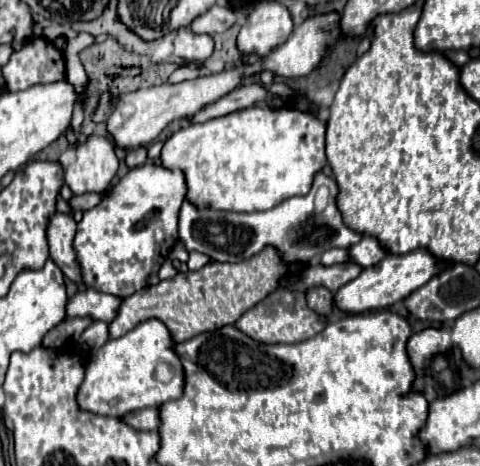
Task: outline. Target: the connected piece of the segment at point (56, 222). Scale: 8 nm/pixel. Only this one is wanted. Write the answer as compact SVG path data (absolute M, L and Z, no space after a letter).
M59 213L51 217L51 223L47 225L47 241L49 241L49 257L55 261L55 265L75 283L81 283L81 271L75 261L73 251L73 237L75 237L77 223L69 213Z

